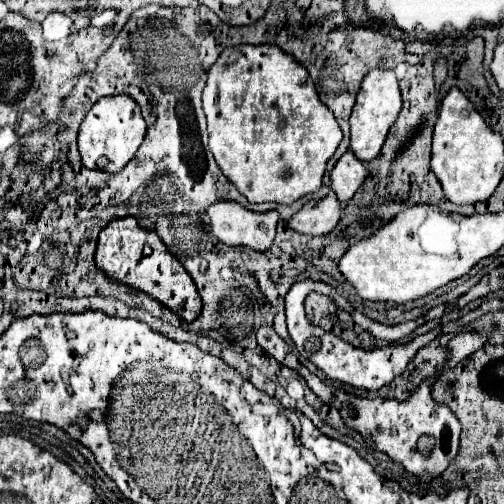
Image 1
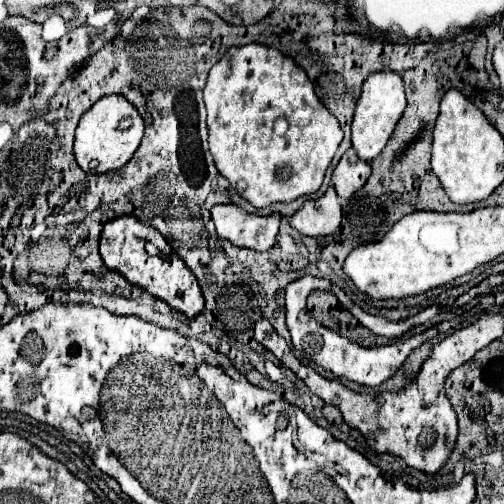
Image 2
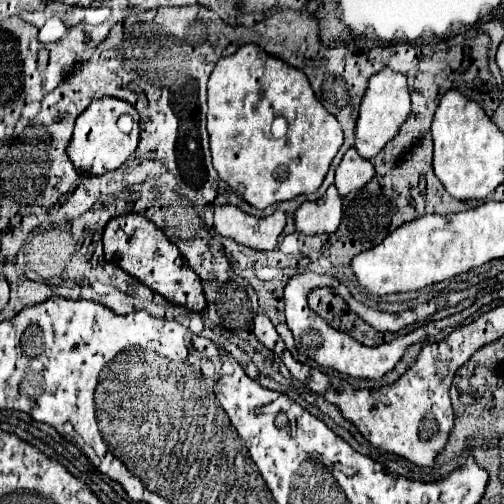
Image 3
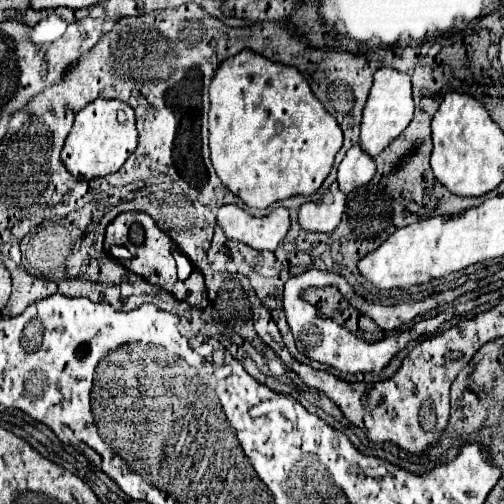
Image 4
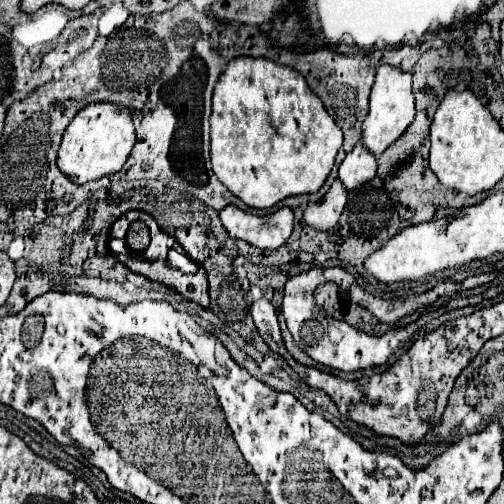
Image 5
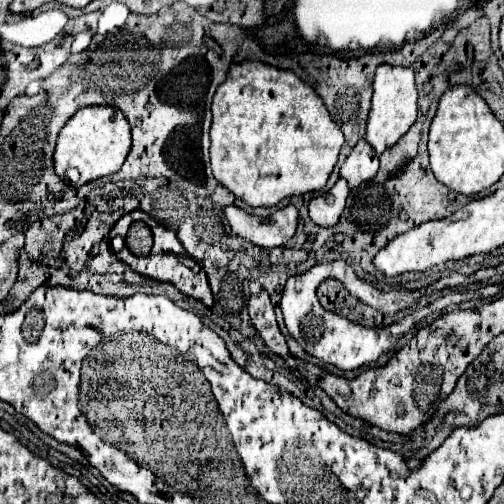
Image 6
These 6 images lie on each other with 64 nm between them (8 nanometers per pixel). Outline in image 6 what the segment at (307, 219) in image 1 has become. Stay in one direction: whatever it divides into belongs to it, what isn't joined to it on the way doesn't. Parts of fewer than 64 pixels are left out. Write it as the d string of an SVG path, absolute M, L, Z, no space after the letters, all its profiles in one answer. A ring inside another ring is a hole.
M340 178L334 188L326 194L320 194L316 198L310 200L308 204L308 212L310 212L310 218L312 222L316 222L318 226L334 226L346 206L346 198L348 198L348 184L344 178Z

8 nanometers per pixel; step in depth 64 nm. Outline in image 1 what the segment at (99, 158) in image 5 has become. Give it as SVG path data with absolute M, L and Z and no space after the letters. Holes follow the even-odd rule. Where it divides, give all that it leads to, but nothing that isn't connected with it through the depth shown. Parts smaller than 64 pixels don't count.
M116 94L100 98L78 130L78 152L80 160L86 168L102 170L102 172L118 172L122 170L140 148L146 134L146 122L140 114L140 108L128 94Z

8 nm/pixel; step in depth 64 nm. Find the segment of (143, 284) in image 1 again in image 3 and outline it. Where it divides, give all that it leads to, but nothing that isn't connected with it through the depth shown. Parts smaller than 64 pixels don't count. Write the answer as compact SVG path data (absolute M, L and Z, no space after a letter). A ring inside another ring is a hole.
M122 214L122 216L112 218L104 230L104 256L106 256L106 260L116 262L124 272L132 274L134 278L138 278L140 282L150 286L154 292L168 298L170 302L182 304L190 310L206 308L206 298L202 292L200 278L196 276L196 272L192 272L190 266L176 264L176 260L180 256L178 248L148 218L144 218L140 214ZM118 252L122 252L122 258L116 260L114 254L118 254Z

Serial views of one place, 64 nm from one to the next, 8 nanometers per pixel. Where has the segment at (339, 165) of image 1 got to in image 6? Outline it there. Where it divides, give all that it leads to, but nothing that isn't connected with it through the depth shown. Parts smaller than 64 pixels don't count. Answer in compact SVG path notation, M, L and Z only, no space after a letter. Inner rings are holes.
M362 138L342 164L340 176L346 178L350 188L356 188L358 184L370 180L378 172L378 156L372 152L372 146Z

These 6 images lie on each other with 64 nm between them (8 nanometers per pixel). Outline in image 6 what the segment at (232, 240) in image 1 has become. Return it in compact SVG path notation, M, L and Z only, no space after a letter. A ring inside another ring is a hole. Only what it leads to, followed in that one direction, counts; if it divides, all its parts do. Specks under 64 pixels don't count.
M288 204L280 210L276 210L266 220L262 220L254 214L246 214L238 206L228 206L226 218L236 236L240 236L260 248L284 246L294 236L296 226L298 226L298 210L294 204Z

